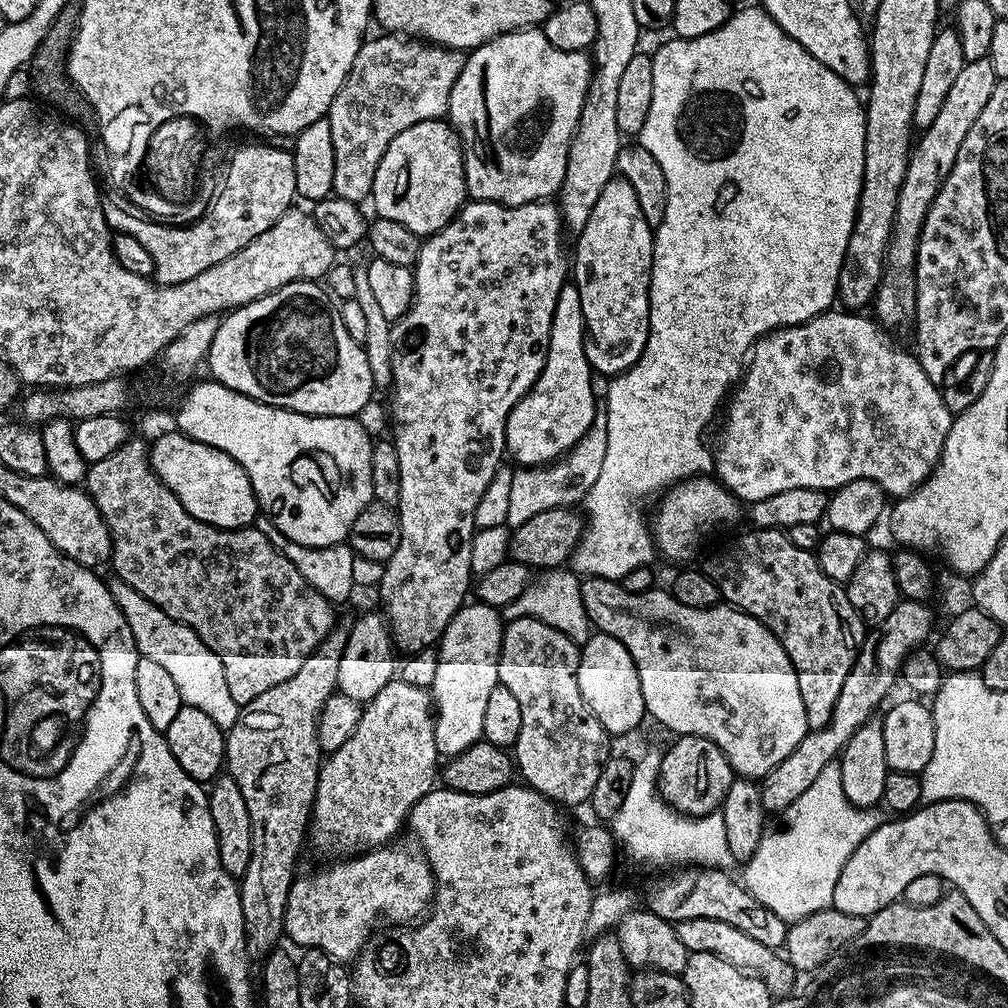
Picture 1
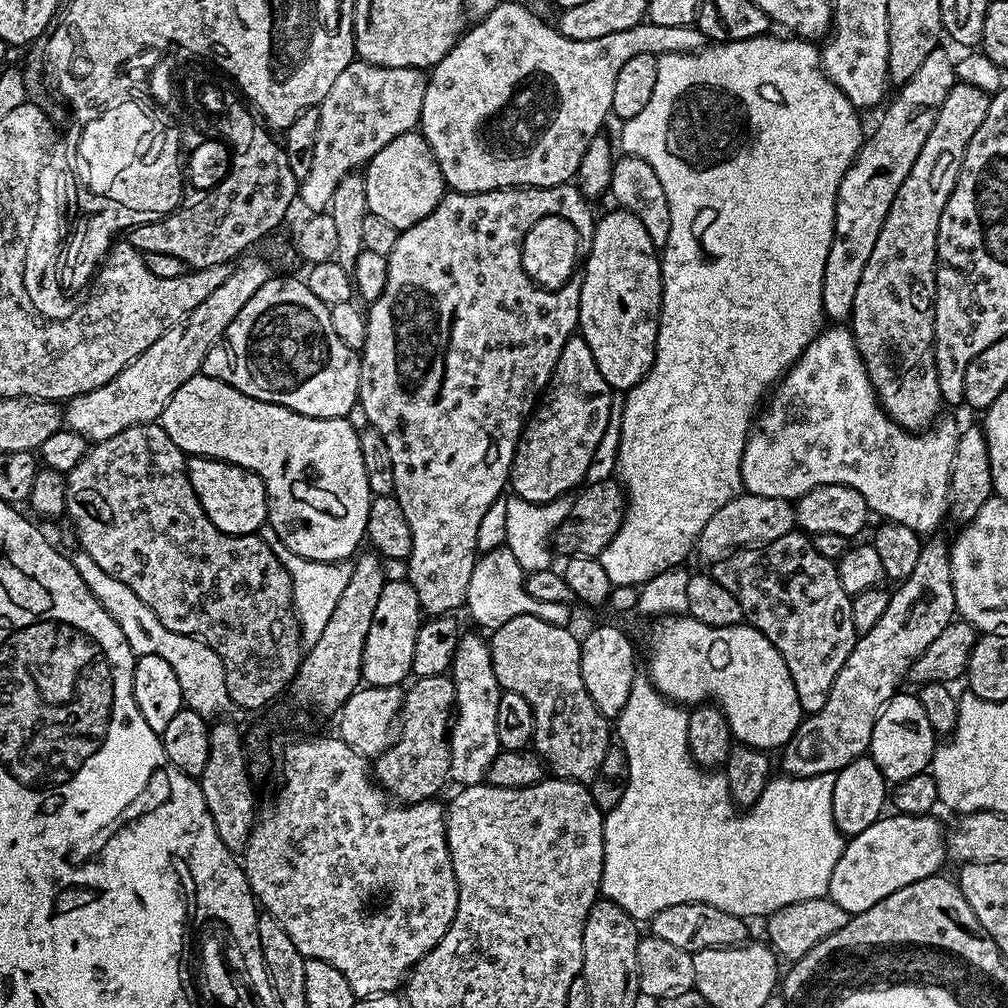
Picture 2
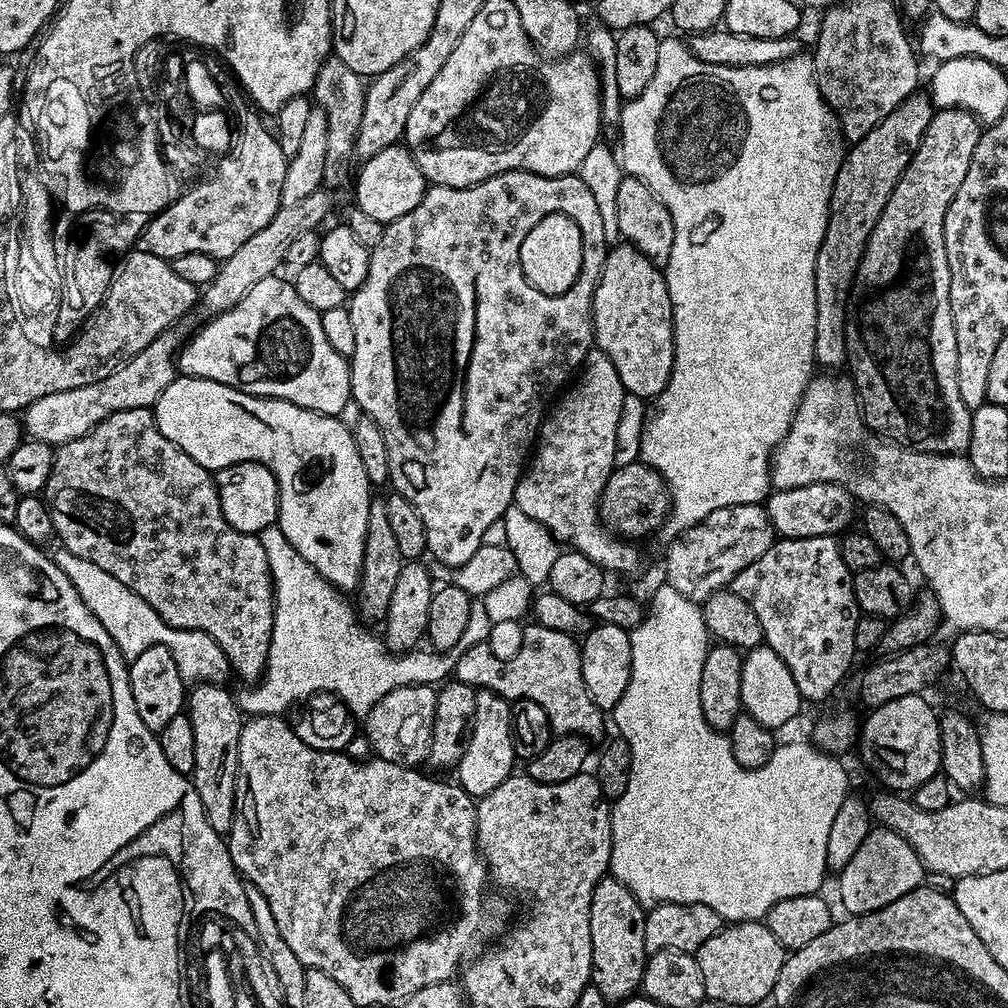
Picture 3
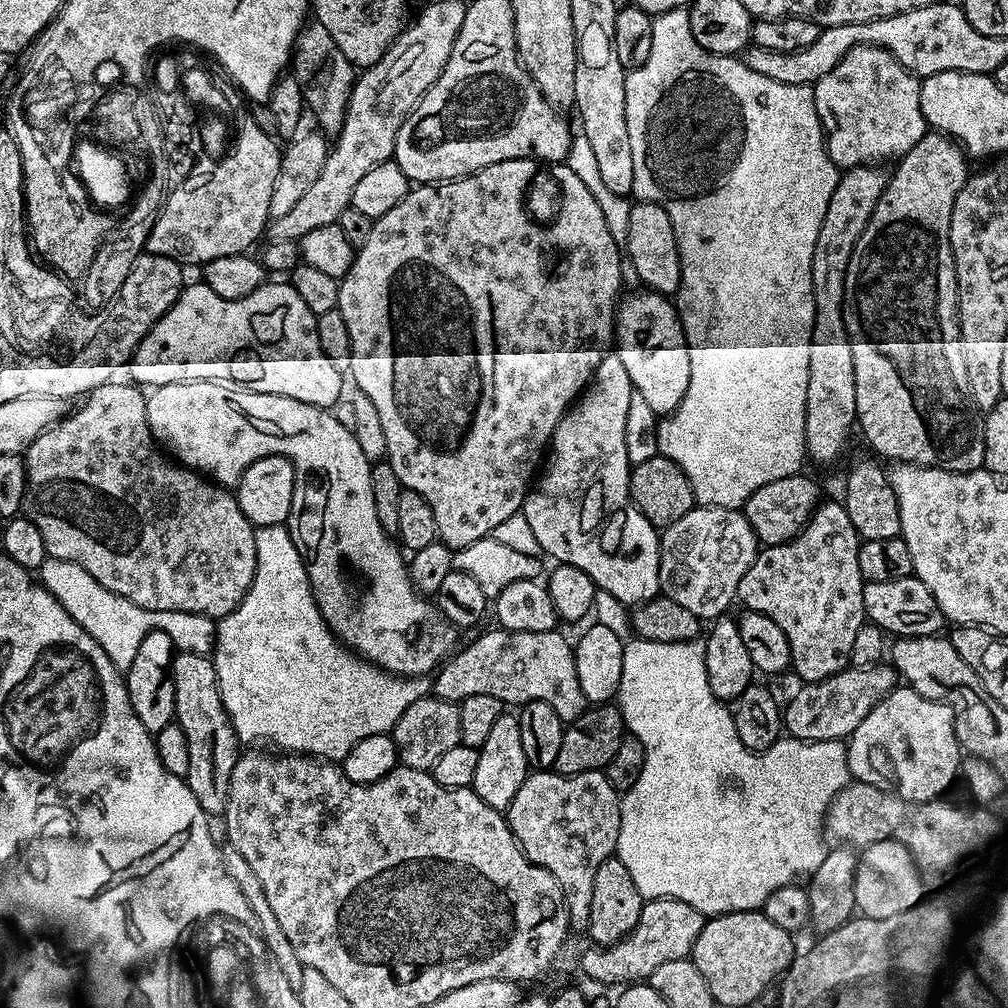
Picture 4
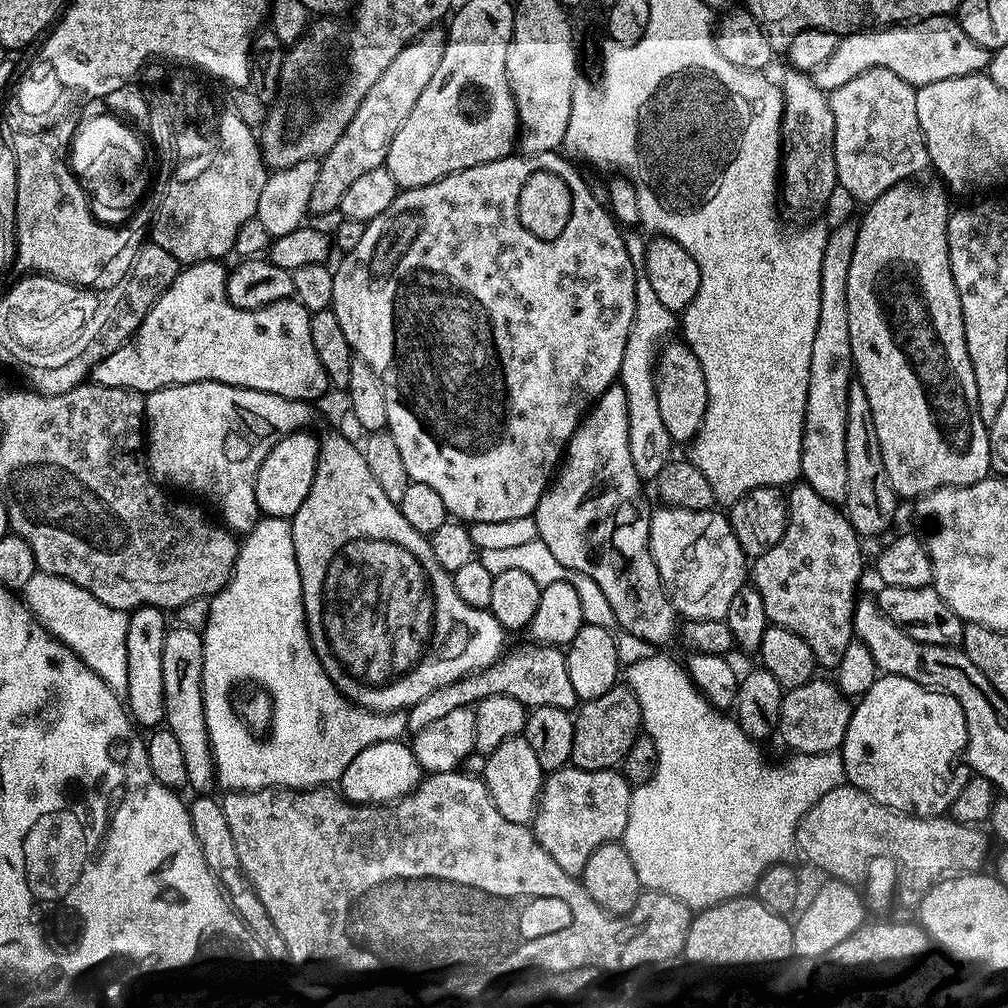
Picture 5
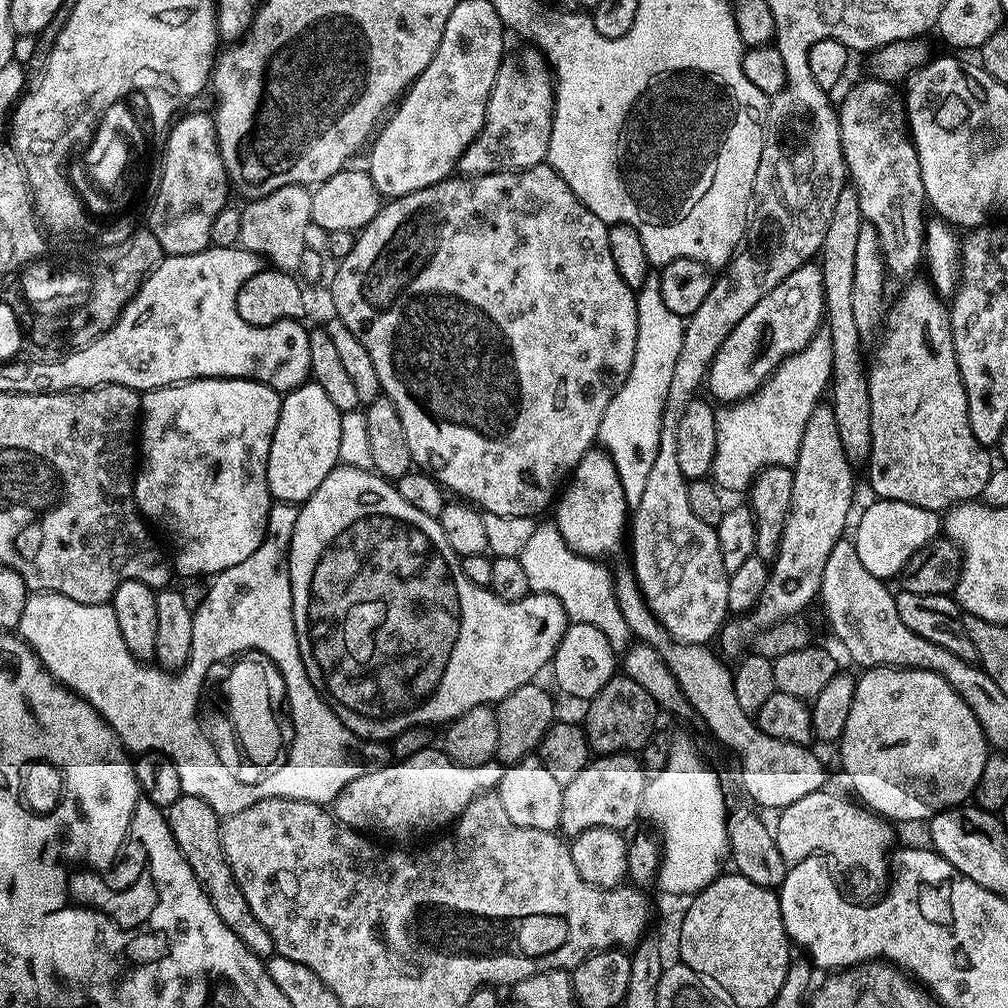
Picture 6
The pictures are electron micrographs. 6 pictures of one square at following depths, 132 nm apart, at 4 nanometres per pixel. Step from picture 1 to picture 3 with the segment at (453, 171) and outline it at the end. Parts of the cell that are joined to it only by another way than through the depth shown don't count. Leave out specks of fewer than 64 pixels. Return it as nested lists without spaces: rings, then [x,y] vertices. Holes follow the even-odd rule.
[[[400,144],[386,146],[386,150],[378,150],[378,154],[363,161],[359,165],[355,180],[355,207],[370,214],[370,218],[378,218],[378,222],[382,222],[385,226],[402,218],[402,214],[410,214],[410,210],[414,210],[418,202],[422,202],[426,191],[426,181],[422,170],[418,170],[418,162],[414,162],[411,152]]]

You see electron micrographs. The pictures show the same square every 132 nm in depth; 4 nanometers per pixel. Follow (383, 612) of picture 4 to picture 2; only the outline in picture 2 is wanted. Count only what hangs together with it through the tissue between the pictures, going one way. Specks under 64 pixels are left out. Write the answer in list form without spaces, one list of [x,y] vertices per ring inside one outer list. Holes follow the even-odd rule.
[[[197,374],[194,378],[190,378],[190,382],[182,382],[182,386],[178,386],[178,390],[174,390],[174,398],[170,398],[170,402],[166,402],[166,410],[161,414],[158,423],[164,427],[166,434],[170,434],[174,446],[178,446],[189,457],[212,456],[215,460],[224,460],[228,464],[237,464],[240,468],[245,468],[254,474],[258,474],[266,486],[266,494],[268,495],[267,523],[278,534],[278,538],[282,542],[286,542],[286,546],[290,546],[290,550],[294,550],[294,554],[298,554],[302,558],[326,562],[327,564],[348,562],[357,555],[358,549],[361,547],[359,544],[363,545],[365,543],[366,522],[370,514],[373,495],[370,486],[366,482],[366,466],[362,466],[360,433],[350,426],[348,419],[331,420],[330,418],[314,418],[306,414],[298,414],[286,406],[278,406],[270,402],[262,402],[258,398],[250,398],[246,394],[234,390],[234,386],[230,386],[221,380]]]

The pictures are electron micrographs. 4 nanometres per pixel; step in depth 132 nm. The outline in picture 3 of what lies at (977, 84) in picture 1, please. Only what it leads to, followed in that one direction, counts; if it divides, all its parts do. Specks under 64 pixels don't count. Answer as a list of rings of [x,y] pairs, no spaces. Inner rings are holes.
[[[941,108],[933,111],[930,126],[926,126],[926,134],[918,146],[912,161],[900,175],[900,181],[894,186],[890,198],[886,202],[884,212],[878,218],[878,226],[870,234],[866,242],[866,250],[862,262],[856,271],[855,290],[848,294],[848,321],[846,322],[846,346],[848,347],[847,367],[852,367],[850,379],[856,386],[856,394],[860,397],[860,410],[864,414],[864,422],[873,432],[915,452],[937,452],[943,456],[954,456],[967,453],[970,446],[970,422],[972,409],[962,402],[962,394],[958,390],[958,342],[954,338],[954,318],[950,314],[950,266],[946,262],[946,242],[944,241],[944,219],[946,210],[958,194],[958,186],[962,186],[962,178],[966,178],[966,170],[970,170],[970,158],[974,154],[974,146],[978,146],[982,125],[974,114],[961,108]]]

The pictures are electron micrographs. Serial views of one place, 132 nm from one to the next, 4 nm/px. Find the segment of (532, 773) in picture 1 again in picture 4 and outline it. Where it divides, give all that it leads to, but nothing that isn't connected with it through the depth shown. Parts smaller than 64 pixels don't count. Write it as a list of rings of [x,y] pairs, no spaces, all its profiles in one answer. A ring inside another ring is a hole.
[[[495,630],[484,632],[477,640],[448,657],[440,665],[432,680],[432,692],[438,700],[459,702],[474,694],[490,694],[490,698],[498,698],[501,705],[516,704],[523,706],[530,702],[546,702],[565,722],[575,722],[589,707],[588,699],[582,694],[582,686],[578,686],[578,670],[576,669],[576,653],[573,645],[560,630],[548,633],[526,633]]]

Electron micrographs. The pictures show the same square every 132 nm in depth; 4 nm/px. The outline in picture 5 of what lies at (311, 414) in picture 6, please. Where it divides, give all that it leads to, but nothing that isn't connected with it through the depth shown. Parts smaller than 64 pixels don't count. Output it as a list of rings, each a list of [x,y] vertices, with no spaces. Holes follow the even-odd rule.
[[[297,430],[288,433],[266,454],[262,466],[258,470],[258,478],[254,482],[254,498],[256,507],[263,515],[292,517],[293,514],[306,502],[310,494],[310,486],[314,486],[314,474],[320,461],[320,440],[311,436],[311,431]]]

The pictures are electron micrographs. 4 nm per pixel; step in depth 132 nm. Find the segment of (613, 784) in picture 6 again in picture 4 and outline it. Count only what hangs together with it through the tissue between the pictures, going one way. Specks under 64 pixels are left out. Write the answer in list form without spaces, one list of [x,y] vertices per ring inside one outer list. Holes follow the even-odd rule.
[[[536,770],[522,782],[518,794],[514,794],[514,802],[510,802],[506,809],[508,826],[520,844],[520,849],[528,855],[528,860],[554,874],[560,883],[573,929],[587,929],[590,898],[594,894],[594,874],[598,874],[598,866],[602,866],[602,862],[613,859],[618,842],[621,799],[621,793],[610,786],[603,771],[564,776],[555,770]]]

